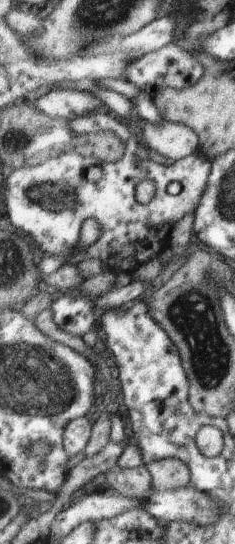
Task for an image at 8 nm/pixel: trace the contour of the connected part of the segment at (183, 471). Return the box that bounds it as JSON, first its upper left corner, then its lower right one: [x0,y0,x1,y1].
[147,458,192,491]

